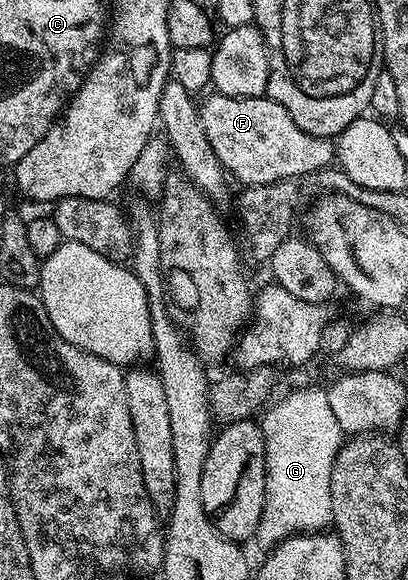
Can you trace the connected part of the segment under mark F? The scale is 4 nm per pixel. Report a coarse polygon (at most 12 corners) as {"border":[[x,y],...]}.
{"border":[[272,98],[198,103],[219,165],[244,187],[330,167],[332,139]]}

